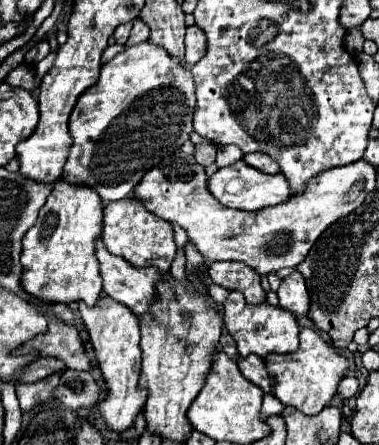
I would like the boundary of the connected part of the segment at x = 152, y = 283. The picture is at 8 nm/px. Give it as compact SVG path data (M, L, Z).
M100 237L96 239L96 259L104 279L104 293L142 317L150 309L156 285L164 275L154 267L136 269L122 257L110 255Z

